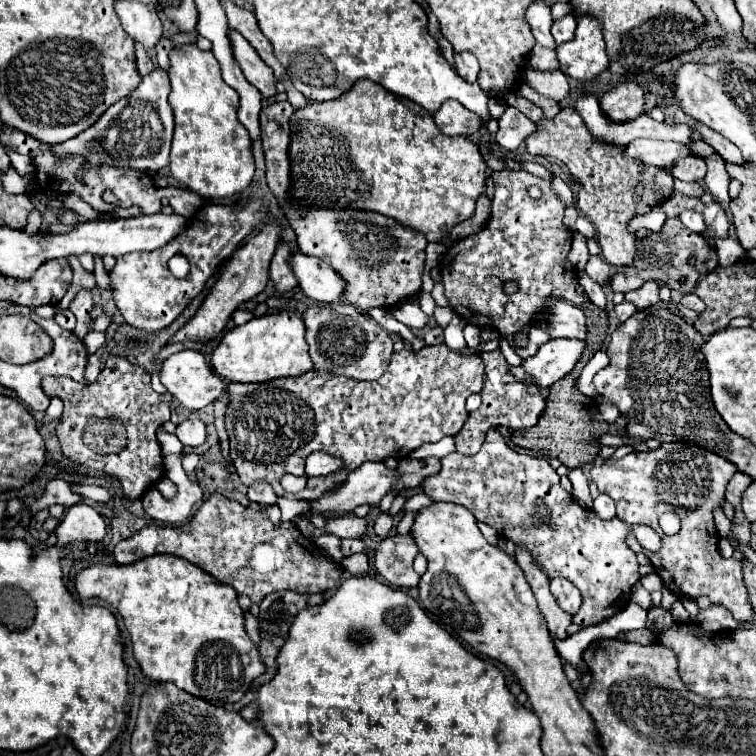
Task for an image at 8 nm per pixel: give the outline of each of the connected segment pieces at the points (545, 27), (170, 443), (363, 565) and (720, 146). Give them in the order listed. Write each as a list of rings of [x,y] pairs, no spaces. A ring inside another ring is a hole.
[[[536,1],[528,7],[526,11],[526,19],[532,27],[532,35],[536,39],[536,45],[548,47],[548,49],[556,49],[556,41],[550,33],[552,29],[552,15],[550,15],[550,7],[542,1]]]
[[[158,429],[158,441],[160,441],[160,447],[164,453],[182,453],[184,445],[178,441],[176,435],[170,435],[170,433],[164,433]]]
[[[358,553],[358,555],[350,555],[350,557],[344,557],[342,563],[340,563],[350,575],[368,575],[370,573],[370,563],[368,563],[368,557],[364,553]]]
[[[694,121],[694,129],[702,135],[702,141],[706,141],[708,145],[714,147],[714,151],[730,163],[744,163],[742,153],[738,153],[738,147],[732,145],[730,141],[726,141],[726,137],[722,137],[720,133],[714,133],[714,129],[706,129],[706,125],[698,125],[698,121]]]

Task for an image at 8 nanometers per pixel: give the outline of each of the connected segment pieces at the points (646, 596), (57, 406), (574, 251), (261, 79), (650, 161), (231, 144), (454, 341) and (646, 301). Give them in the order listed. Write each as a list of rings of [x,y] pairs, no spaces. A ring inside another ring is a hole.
[[[640,580],[632,588],[630,599],[646,609],[649,609],[652,603],[650,593],[644,589]]]
[[[54,397],[50,399],[50,405],[46,410],[46,416],[42,419],[42,424],[46,425],[53,421],[54,419],[58,419],[61,417],[63,413],[64,404],[60,401],[59,398]]]
[[[576,233],[576,235],[574,235],[574,241],[572,241],[572,249],[570,249],[570,253],[568,253],[568,261],[570,261],[576,269],[584,269],[588,257],[590,257],[590,253],[588,253],[588,249],[586,249],[584,235]]]
[[[230,29],[228,33],[230,37],[230,45],[232,45],[232,53],[236,63],[240,65],[244,77],[264,95],[264,97],[272,97],[276,93],[274,87],[274,73],[272,69],[258,57],[258,53],[254,51],[254,47],[234,29]]]
[[[638,139],[630,141],[626,147],[622,147],[624,155],[640,161],[644,165],[656,165],[656,167],[672,167],[676,159],[682,159],[690,155],[690,147],[674,141],[652,141],[652,139]]]
[[[182,45],[174,47],[170,53],[170,105],[174,109],[176,127],[172,139],[172,153],[170,153],[170,177],[176,185],[186,187],[198,193],[204,199],[224,199],[242,193],[254,177],[254,157],[252,157],[252,141],[246,133],[246,127],[238,121],[238,93],[230,89],[222,81],[222,69],[212,51],[200,51],[196,45]]]
[[[454,317],[450,321],[450,325],[444,329],[444,343],[450,347],[450,349],[456,349],[456,351],[464,351],[468,345],[464,341],[464,335],[462,335],[462,327],[466,325],[466,321],[460,321],[458,317]]]
[[[648,281],[646,285],[642,285],[640,289],[634,289],[634,291],[628,291],[624,295],[624,299],[628,303],[634,303],[636,309],[648,309],[648,307],[654,307],[660,297],[658,297],[658,283],[654,281]]]

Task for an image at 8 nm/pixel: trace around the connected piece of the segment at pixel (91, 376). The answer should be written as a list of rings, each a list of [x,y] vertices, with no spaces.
[[[91,354],[88,356],[88,363],[85,369],[85,377],[89,382],[94,382],[100,371],[102,370],[102,363],[100,358],[96,354]]]

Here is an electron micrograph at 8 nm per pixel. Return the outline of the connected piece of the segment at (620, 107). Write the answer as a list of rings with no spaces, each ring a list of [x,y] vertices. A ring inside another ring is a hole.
[[[624,83],[600,97],[603,113],[614,121],[628,121],[644,113],[644,91],[636,83]]]

